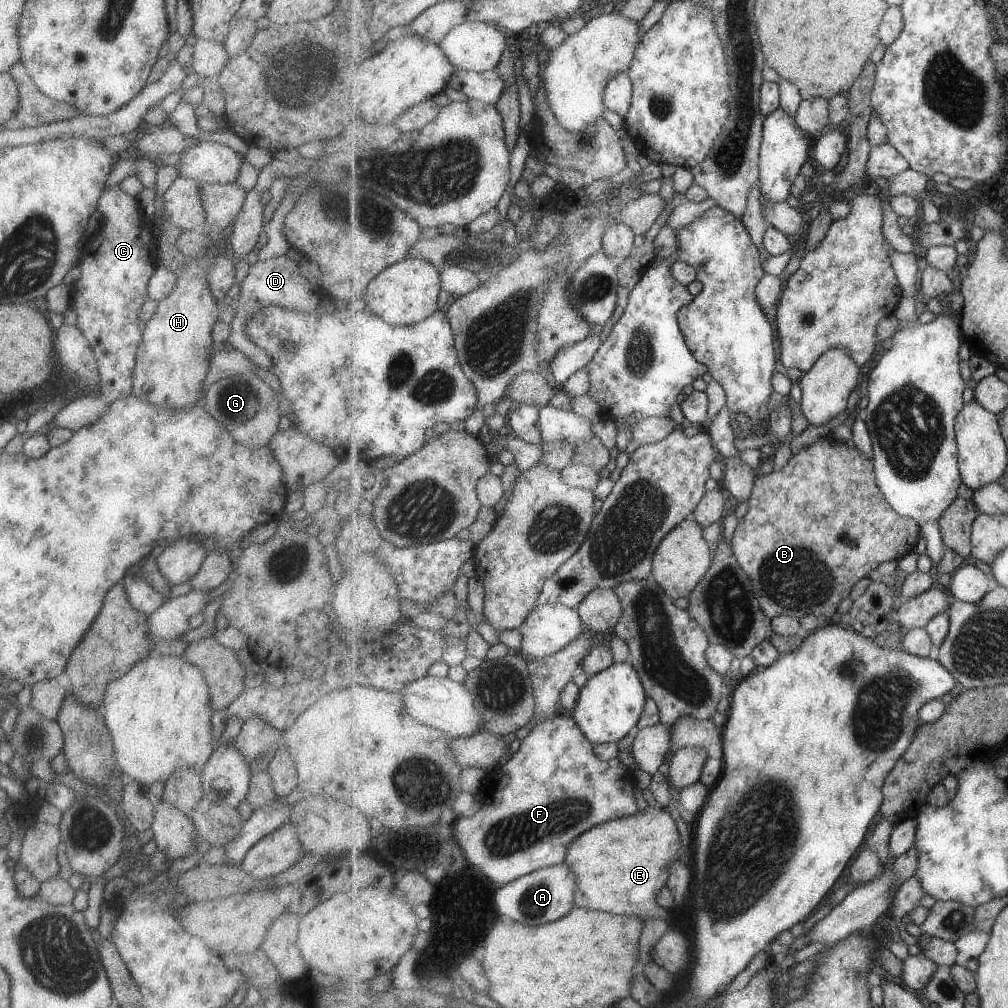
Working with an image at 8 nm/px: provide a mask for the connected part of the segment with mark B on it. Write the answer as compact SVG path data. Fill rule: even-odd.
M823 436L809 446L799 450L779 470L774 470L765 475L757 475L754 481L751 498L748 500L749 509L745 516L741 518L735 528L731 548L737 557L738 563L741 564L743 570L747 572L751 579L755 594L759 598L759 602L763 612L774 619L781 615L801 618L810 614L814 614L827 621L832 621L838 617L840 604L851 594L853 586L861 580L869 576L873 570L877 570L885 560L899 561L903 556L913 552L917 542L919 542L921 527L913 517L901 516L900 513L893 508L892 504L886 499L885 493L879 488L876 468L873 460L859 448L849 448L845 440L838 440L832 436Z

